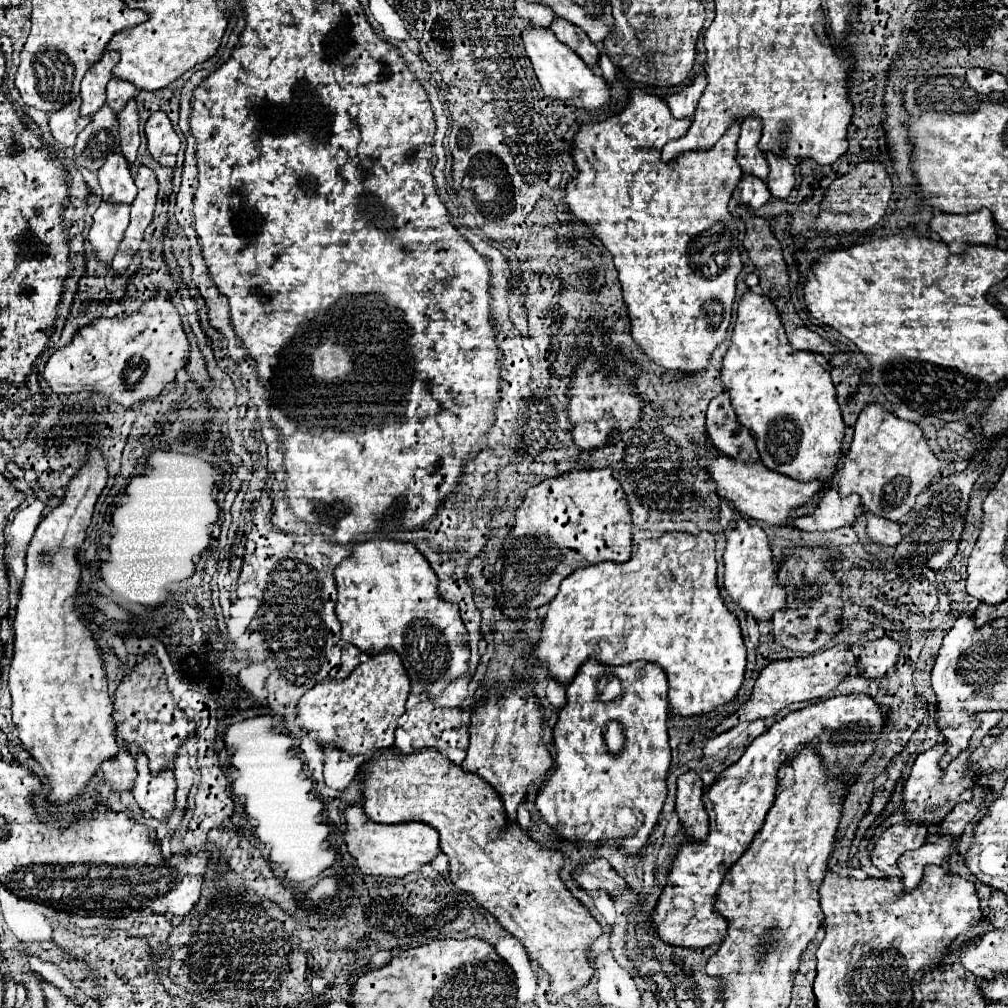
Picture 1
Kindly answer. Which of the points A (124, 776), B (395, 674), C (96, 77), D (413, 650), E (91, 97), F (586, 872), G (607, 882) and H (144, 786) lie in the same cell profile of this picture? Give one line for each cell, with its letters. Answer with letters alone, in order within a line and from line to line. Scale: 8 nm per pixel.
A
B
C E
D
F G
H

